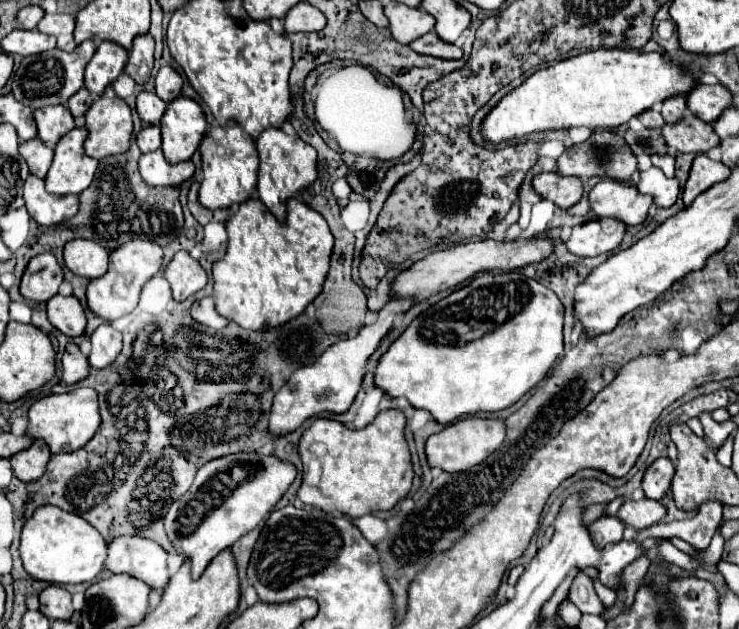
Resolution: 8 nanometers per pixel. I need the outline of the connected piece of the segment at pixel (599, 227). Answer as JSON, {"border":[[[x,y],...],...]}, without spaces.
{"border":[[[603,220],[585,222],[573,228],[571,238],[567,240],[567,250],[579,256],[599,256],[599,254],[611,252],[621,244],[625,236],[625,228],[627,226],[619,220],[613,220],[611,232],[605,228]]]}

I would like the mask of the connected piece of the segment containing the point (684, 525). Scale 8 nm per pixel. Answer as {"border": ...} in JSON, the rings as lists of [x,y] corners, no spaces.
{"border":[[[707,500],[699,506],[699,512],[693,518],[679,520],[679,522],[659,522],[651,528],[638,531],[637,540],[642,544],[651,538],[681,538],[689,542],[697,550],[705,550],[721,522],[721,502]]]}

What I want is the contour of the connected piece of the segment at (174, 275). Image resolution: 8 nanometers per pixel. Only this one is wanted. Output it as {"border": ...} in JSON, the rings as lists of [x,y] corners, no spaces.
{"border":[[[177,252],[165,268],[165,278],[171,284],[173,298],[177,302],[187,300],[207,284],[207,274],[199,262],[195,262],[189,252]]]}

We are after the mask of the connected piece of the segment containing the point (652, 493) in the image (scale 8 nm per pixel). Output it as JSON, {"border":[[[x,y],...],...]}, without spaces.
{"border":[[[659,458],[655,460],[643,476],[643,492],[651,500],[661,500],[669,488],[671,488],[671,478],[673,478],[673,464],[669,458]]]}

